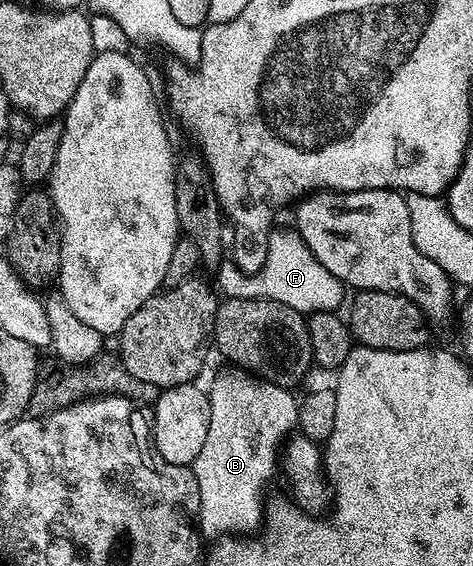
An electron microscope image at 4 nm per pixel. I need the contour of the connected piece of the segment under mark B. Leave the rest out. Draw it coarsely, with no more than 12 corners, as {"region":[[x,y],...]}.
{"region":[[234,372],[209,386],[193,464],[197,529],[251,535],[298,423],[292,390]]}

